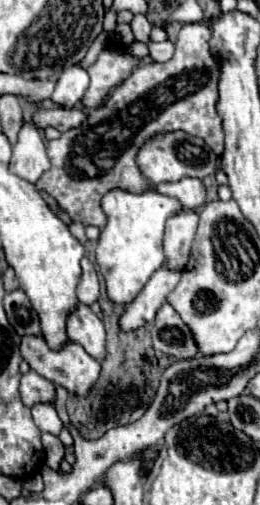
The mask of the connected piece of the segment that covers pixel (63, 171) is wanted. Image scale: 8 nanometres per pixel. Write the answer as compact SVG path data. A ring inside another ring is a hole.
M185 24L185 26L181 28L179 36L177 36L175 54L173 54L173 58L171 58L169 62L163 62L163 64L151 62L151 64L145 64L145 66L135 68L127 80L123 80L119 86L115 86L115 88L111 90L111 94L107 96L107 100L105 100L101 106L89 110L87 120L85 120L79 128L71 128L71 130L63 132L57 140L49 140L49 142L47 142L47 156L49 156L49 160L51 160L51 168L49 168L49 172L45 172L45 174L37 180L35 186L37 186L39 190L45 190L49 196L53 196L53 198L59 202L59 206L71 216L73 222L81 222L83 226L97 226L97 228L103 228L103 226L107 224L107 216L105 216L105 212L101 210L101 198L103 198L109 190L121 188L121 190L129 190L129 192L147 192L147 190L151 188L151 184L147 182L147 178L139 172L139 166L135 164L135 156L139 154L139 148L141 148L147 140L151 140L151 138L155 138L155 136L159 136L159 134L167 134L167 132L177 132L177 130L181 130L181 132L187 132L187 134L191 134L191 136L203 138L205 144L209 144L211 150L213 150L217 156L223 154L221 118L219 118L219 114L217 114L217 110L215 110L215 102L217 102L217 80L219 80L219 58L213 56L211 50L209 50L209 36L211 36L211 32L209 32L209 28L207 28L205 24Z

